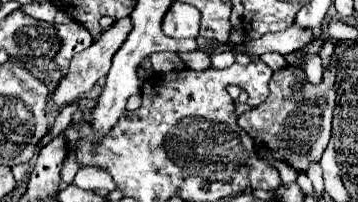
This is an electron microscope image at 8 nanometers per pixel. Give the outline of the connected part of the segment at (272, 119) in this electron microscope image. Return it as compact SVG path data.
M337 53L331 55L329 67L323 71L323 81L319 85L311 85L305 81L305 89L301 93L293 93L293 81L297 73L293 69L283 67L273 73L271 77L271 95L251 111L237 117L239 127L255 141L255 147L265 147L267 155L259 155L261 159L275 159L283 161L293 167L297 173L307 173L311 163L319 163L329 139L331 139L331 117L335 109L335 83L339 57Z

